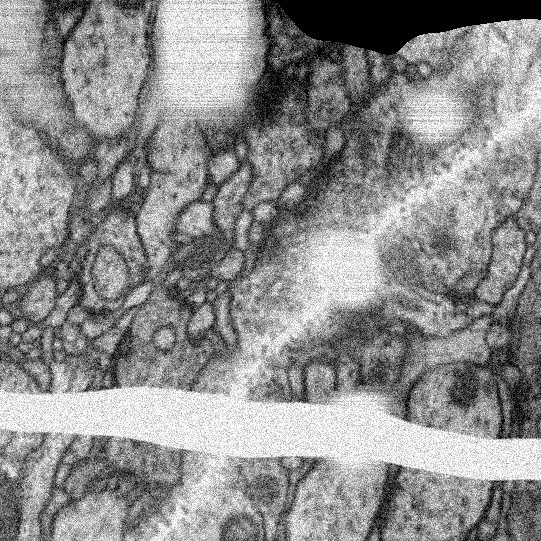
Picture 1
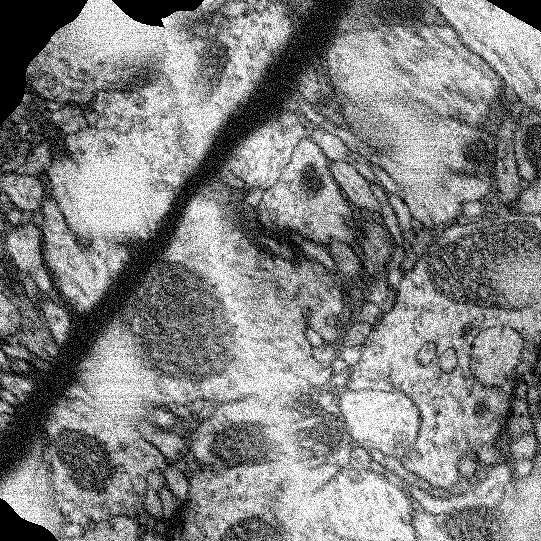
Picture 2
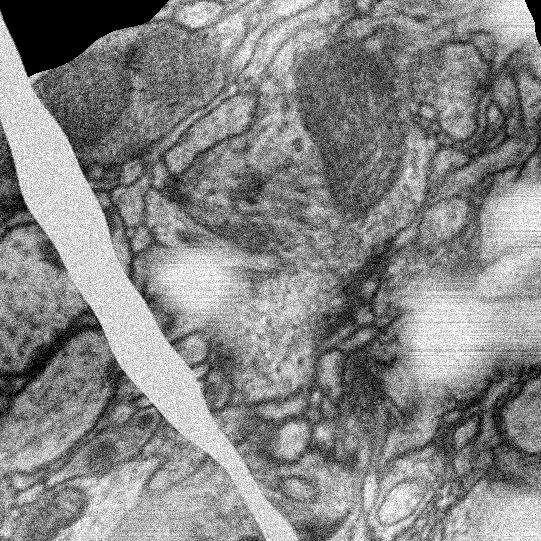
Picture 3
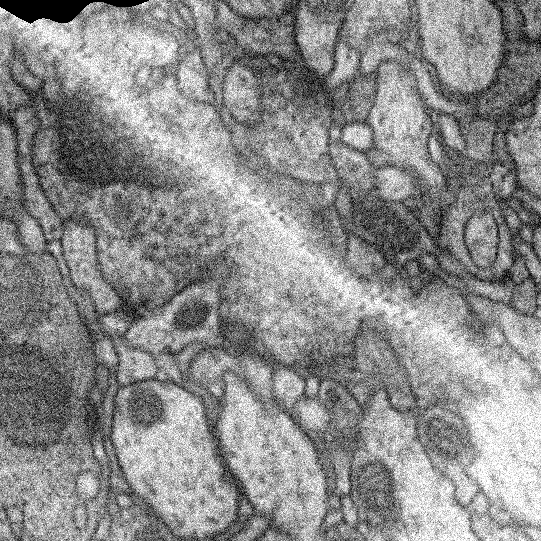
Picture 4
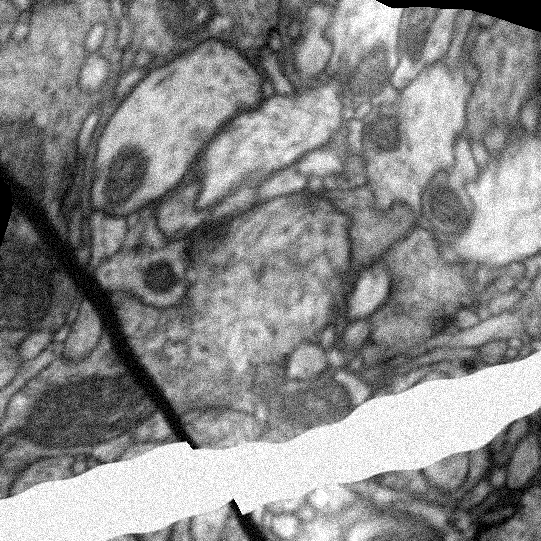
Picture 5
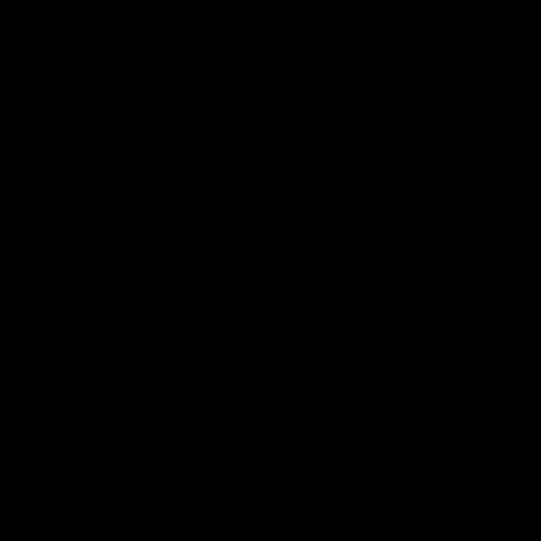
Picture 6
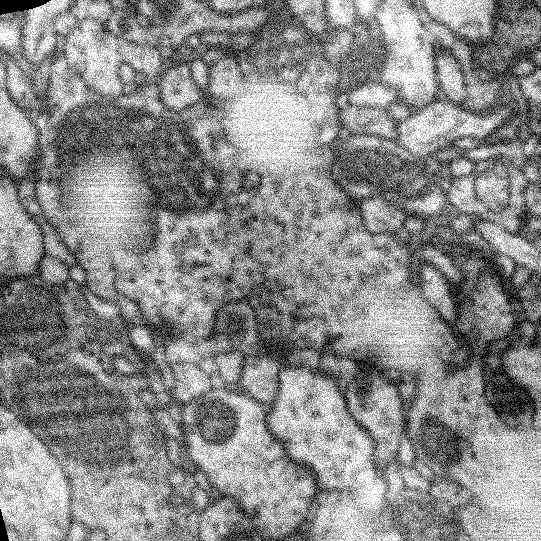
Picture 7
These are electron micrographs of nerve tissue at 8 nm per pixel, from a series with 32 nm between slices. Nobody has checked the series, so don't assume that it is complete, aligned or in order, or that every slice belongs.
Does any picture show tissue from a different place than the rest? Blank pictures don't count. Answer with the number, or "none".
2

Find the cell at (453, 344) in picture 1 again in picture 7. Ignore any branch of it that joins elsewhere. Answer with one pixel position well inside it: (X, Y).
(193, 380)

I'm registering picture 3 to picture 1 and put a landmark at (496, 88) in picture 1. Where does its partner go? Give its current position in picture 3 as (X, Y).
(374, 33)

